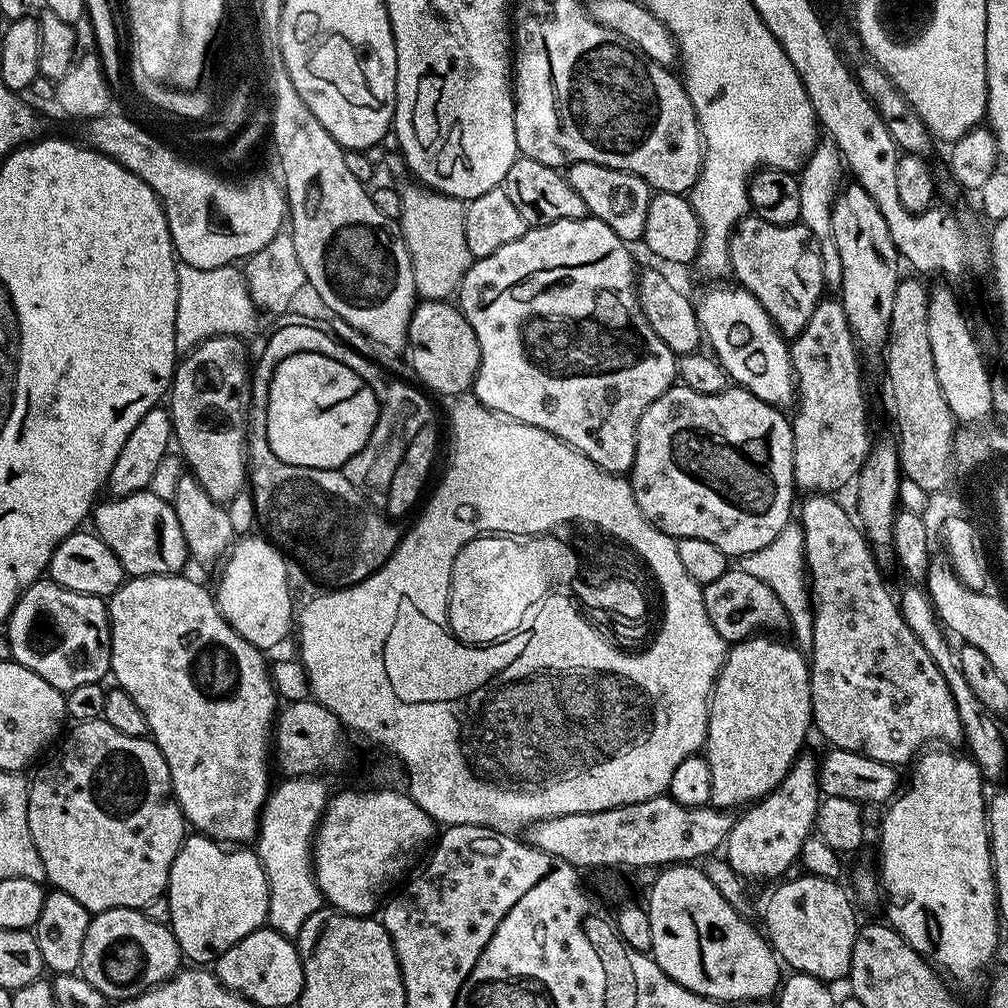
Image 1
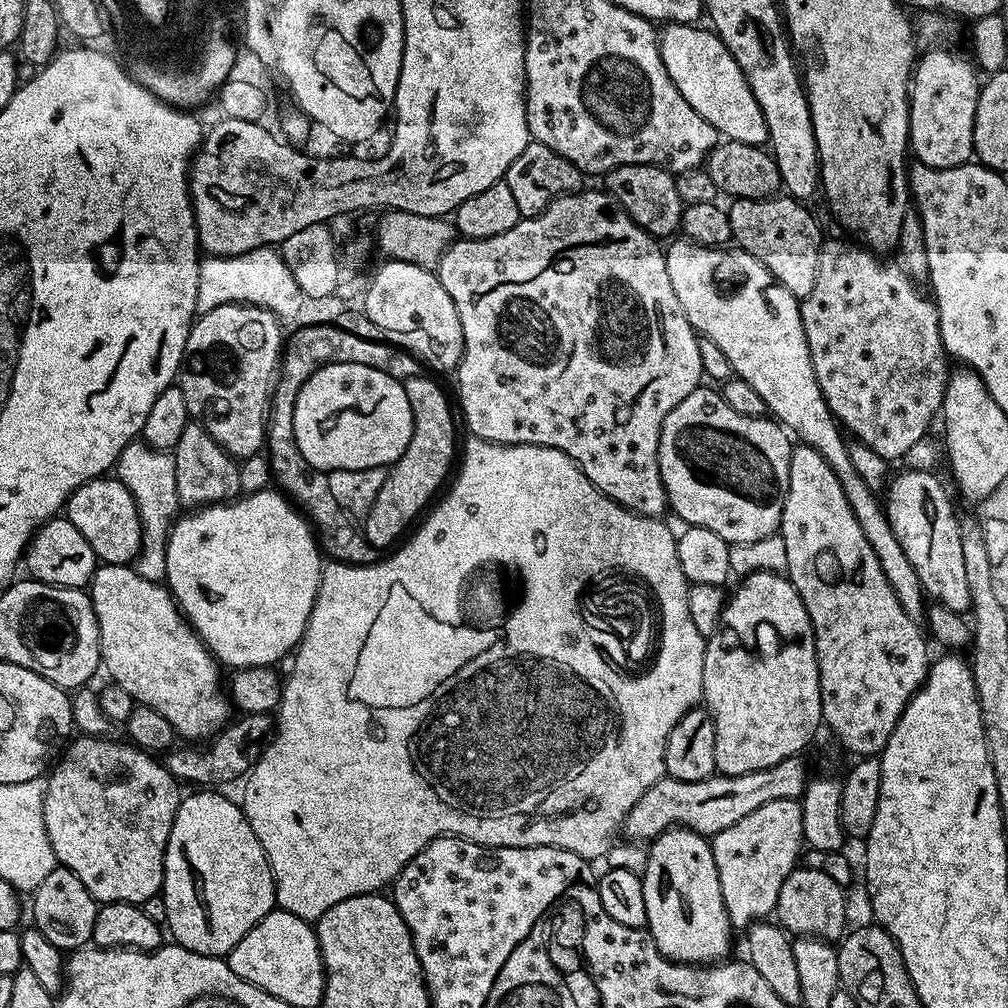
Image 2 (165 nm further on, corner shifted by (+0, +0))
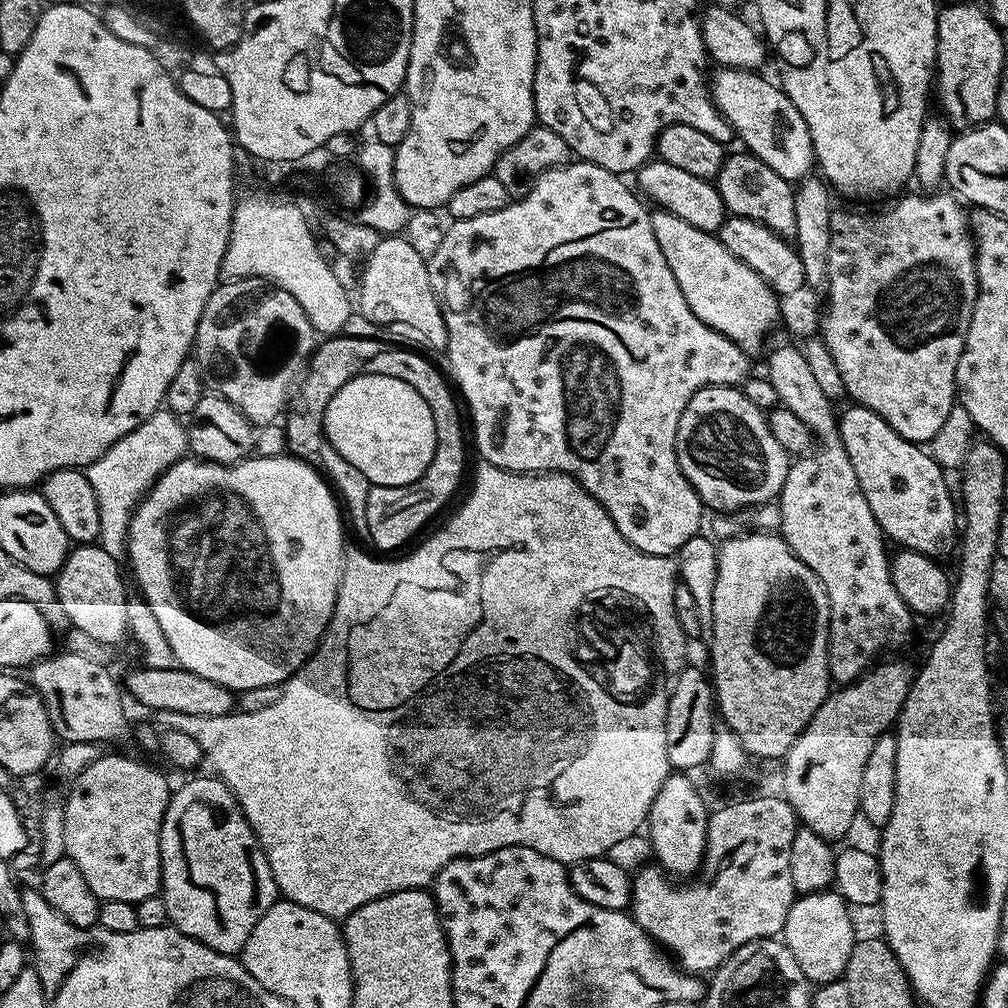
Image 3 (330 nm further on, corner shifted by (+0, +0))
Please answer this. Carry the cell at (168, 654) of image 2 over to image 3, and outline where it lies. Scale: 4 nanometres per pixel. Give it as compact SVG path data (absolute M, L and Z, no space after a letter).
M93 542L73 547L54 577L55 599L64 603L69 622L100 644L120 644L129 639L124 605L126 591L120 567L117 560L100 548L99 543Z

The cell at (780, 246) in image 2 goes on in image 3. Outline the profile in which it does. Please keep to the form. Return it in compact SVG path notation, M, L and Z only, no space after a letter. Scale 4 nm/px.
M739 150L725 155L720 173L714 181L718 194L722 198L725 209L733 216L750 218L771 232L777 232L785 238L795 237L794 198L796 189L793 181L782 178L775 170L770 170L766 162L762 162L753 152Z

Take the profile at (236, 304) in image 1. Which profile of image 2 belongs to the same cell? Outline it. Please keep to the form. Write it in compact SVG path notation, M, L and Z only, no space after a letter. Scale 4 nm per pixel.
M273 247L255 248L238 256L206 256L200 261L195 306L204 315L220 305L245 303L271 312L282 322L291 322L305 297L281 253Z

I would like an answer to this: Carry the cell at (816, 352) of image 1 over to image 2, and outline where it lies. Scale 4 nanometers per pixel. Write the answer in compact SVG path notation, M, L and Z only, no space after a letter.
M825 239L820 245L818 274L814 282L814 290L810 290L810 294L800 300L800 317L806 334L806 346L810 350L810 362L814 366L814 378L818 378L818 386L822 390L833 416L849 433L851 433L850 431L853 432L851 435L855 439L860 440L870 450L874 450L874 454L880 455L889 462L895 462L895 460L899 461L903 458L910 446L929 435L928 427L931 426L932 419L935 416L937 419L938 413L943 409L944 395L950 375L950 367L948 368L950 357L942 342L936 301L932 299L931 295L927 291L919 292L916 289L919 288L917 281L913 280L908 275L908 271L895 259L877 258L869 249L853 242L851 239L848 240Z

